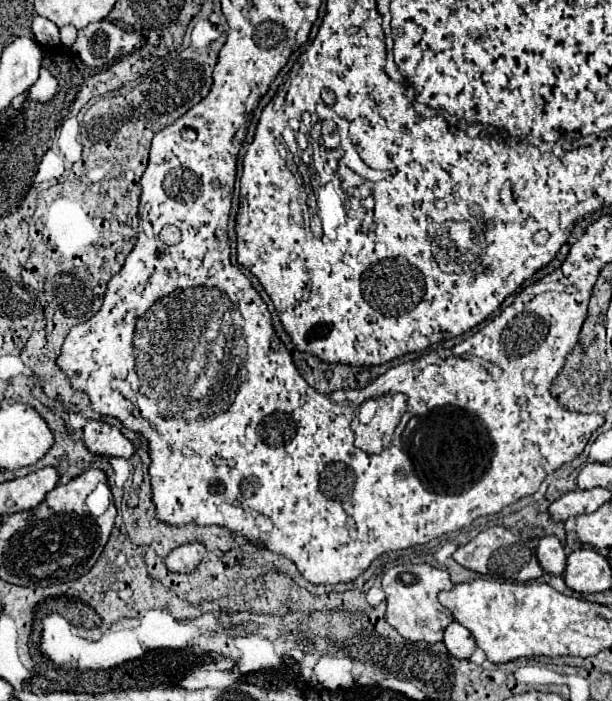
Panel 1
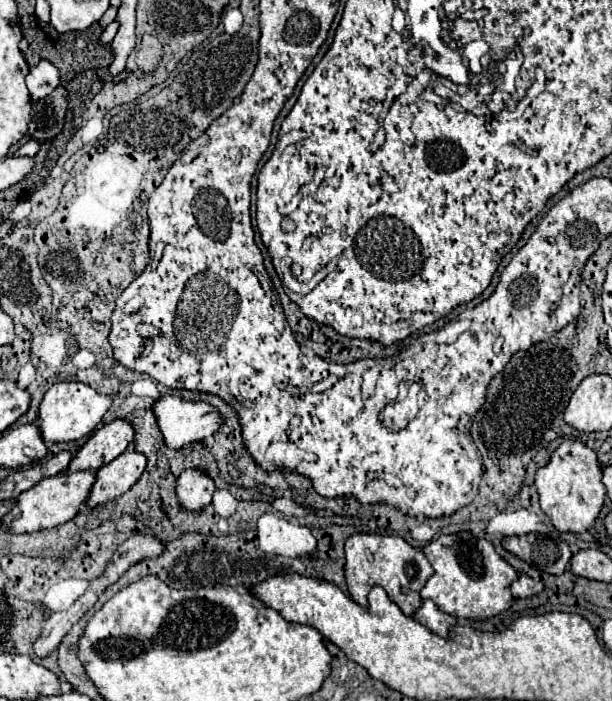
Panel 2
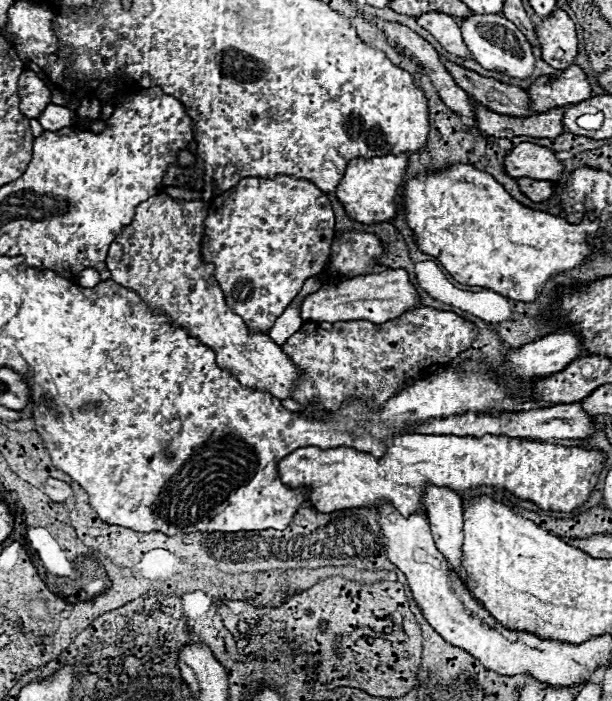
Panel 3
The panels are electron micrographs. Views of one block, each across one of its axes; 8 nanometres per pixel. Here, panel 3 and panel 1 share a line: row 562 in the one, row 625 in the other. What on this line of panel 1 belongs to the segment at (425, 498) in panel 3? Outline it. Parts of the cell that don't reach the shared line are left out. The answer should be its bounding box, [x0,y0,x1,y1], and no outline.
[444,622,476,658]

